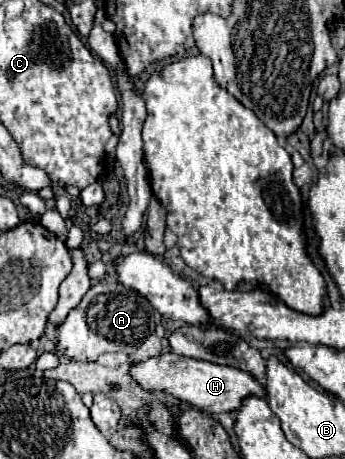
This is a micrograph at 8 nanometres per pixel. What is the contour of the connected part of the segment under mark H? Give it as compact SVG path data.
M175 352L159 354L157 358L147 358L145 362L137 362L129 370L131 378L149 392L167 392L183 402L189 402L191 406L207 412L233 412L241 406L241 400L247 396L263 396L263 386L247 372L231 368L231 366L219 366L205 360L195 360L187 356L179 356Z

